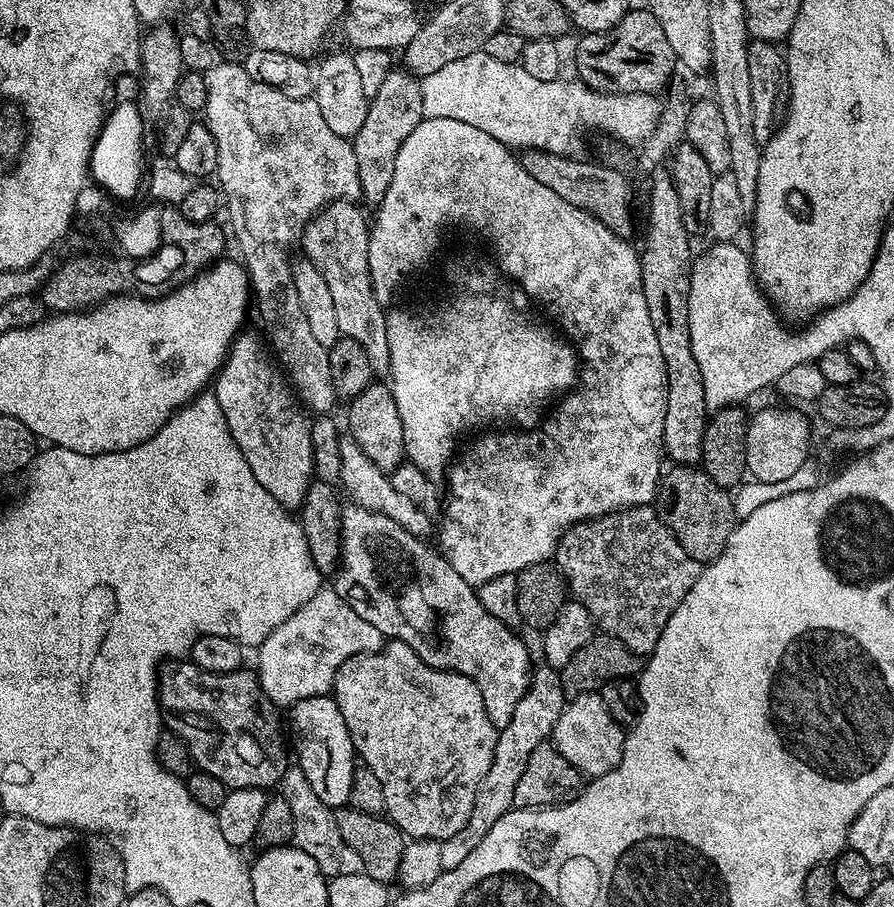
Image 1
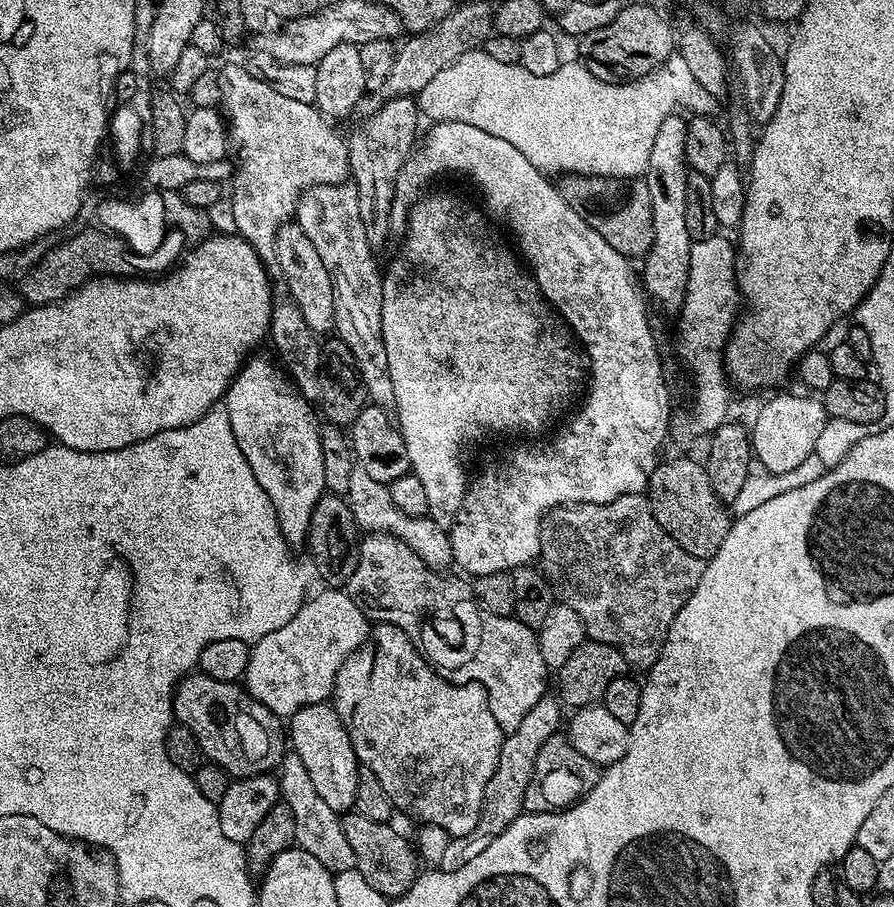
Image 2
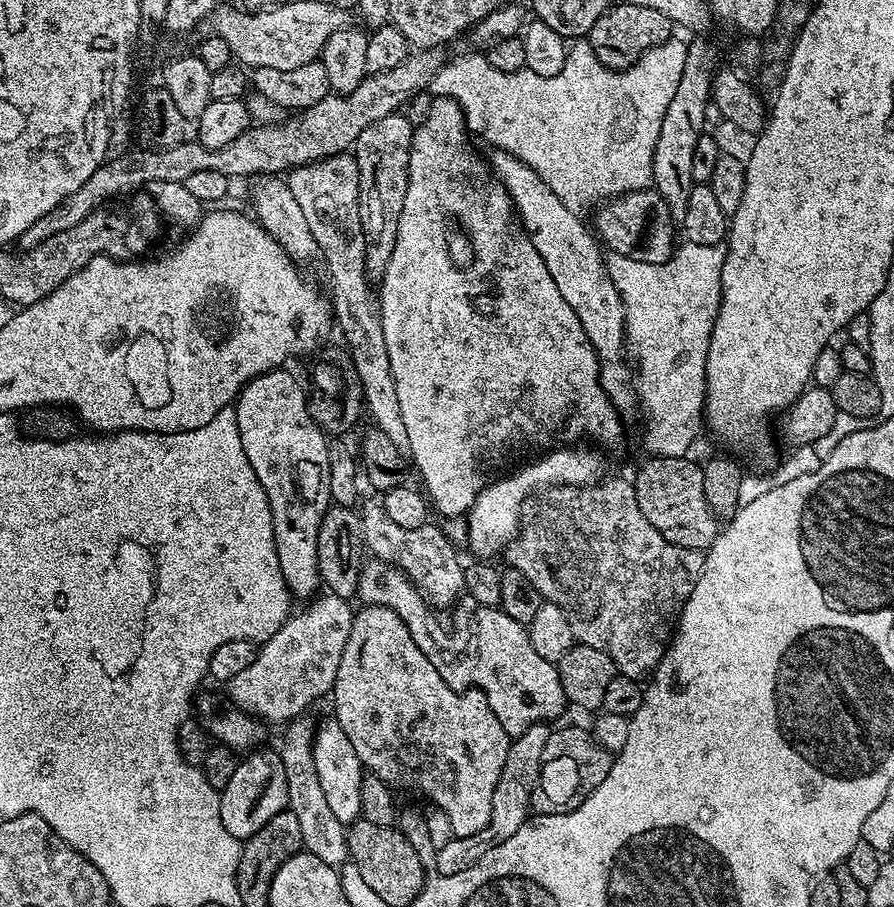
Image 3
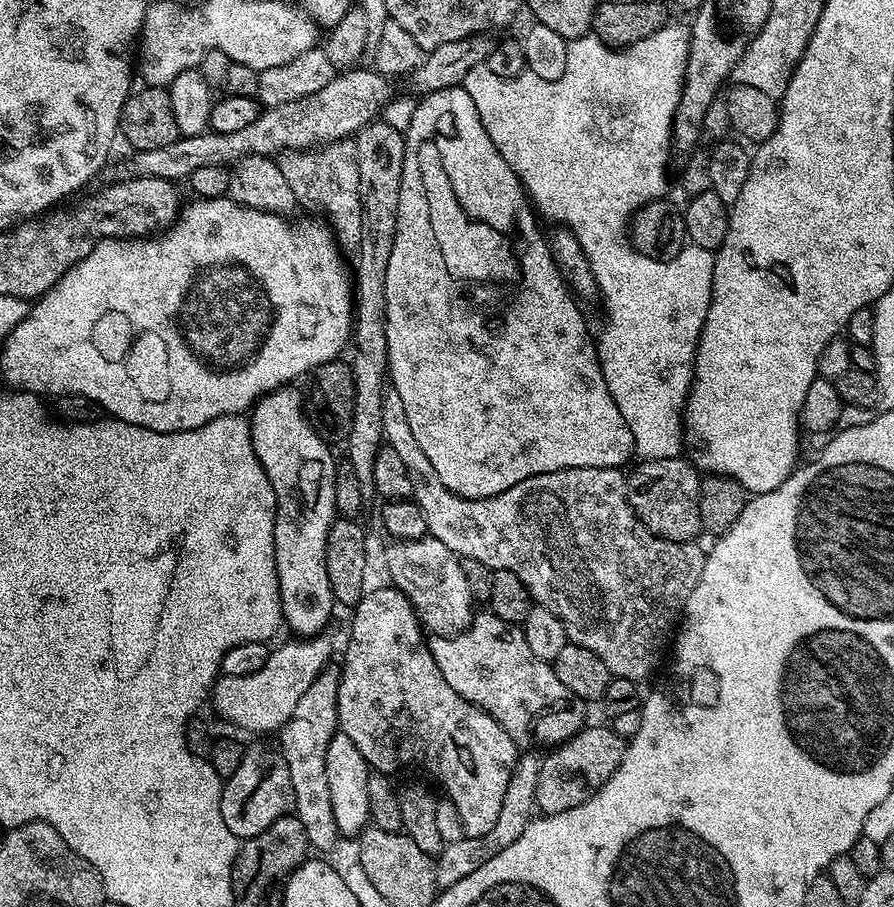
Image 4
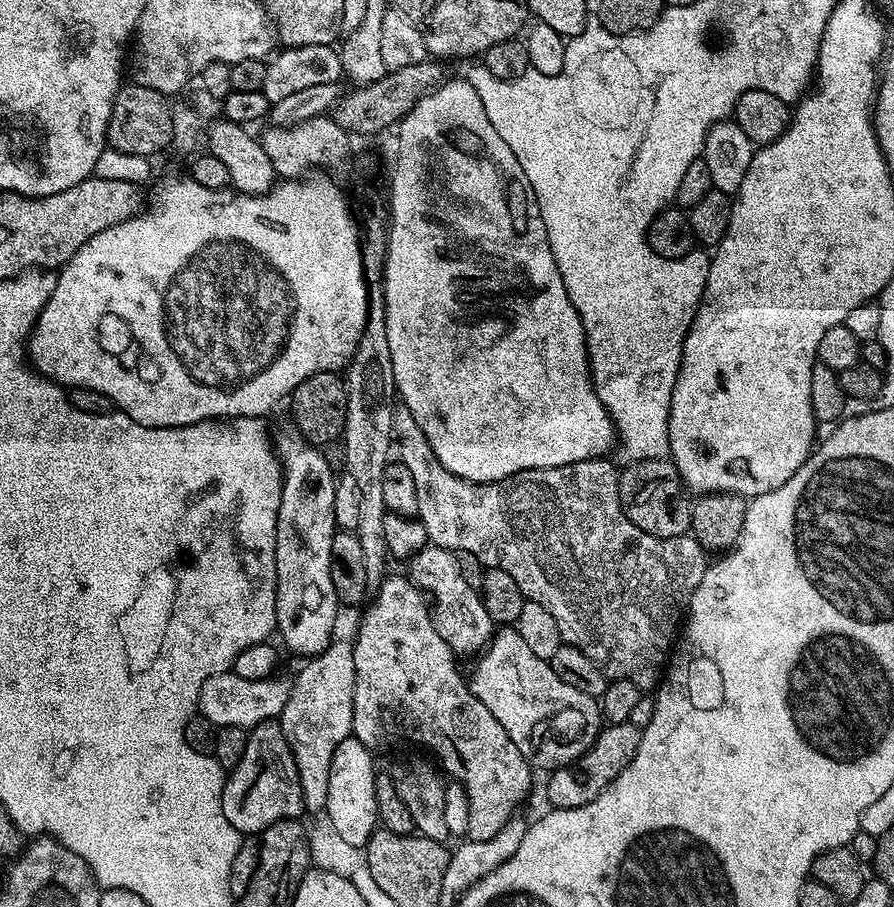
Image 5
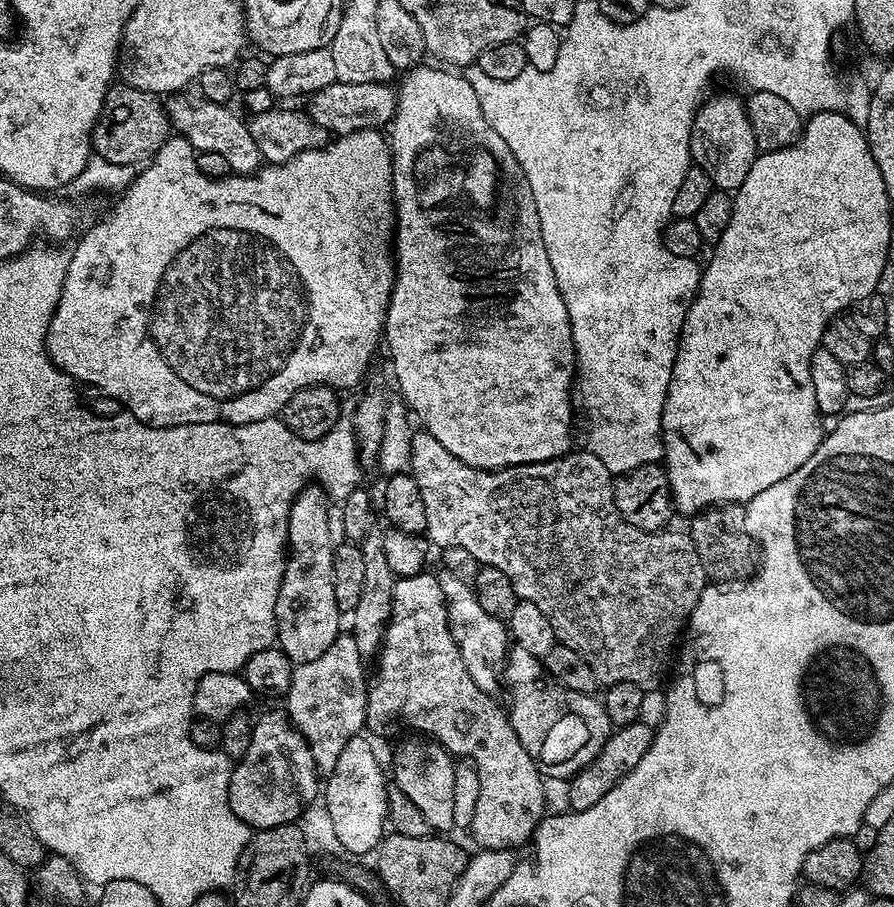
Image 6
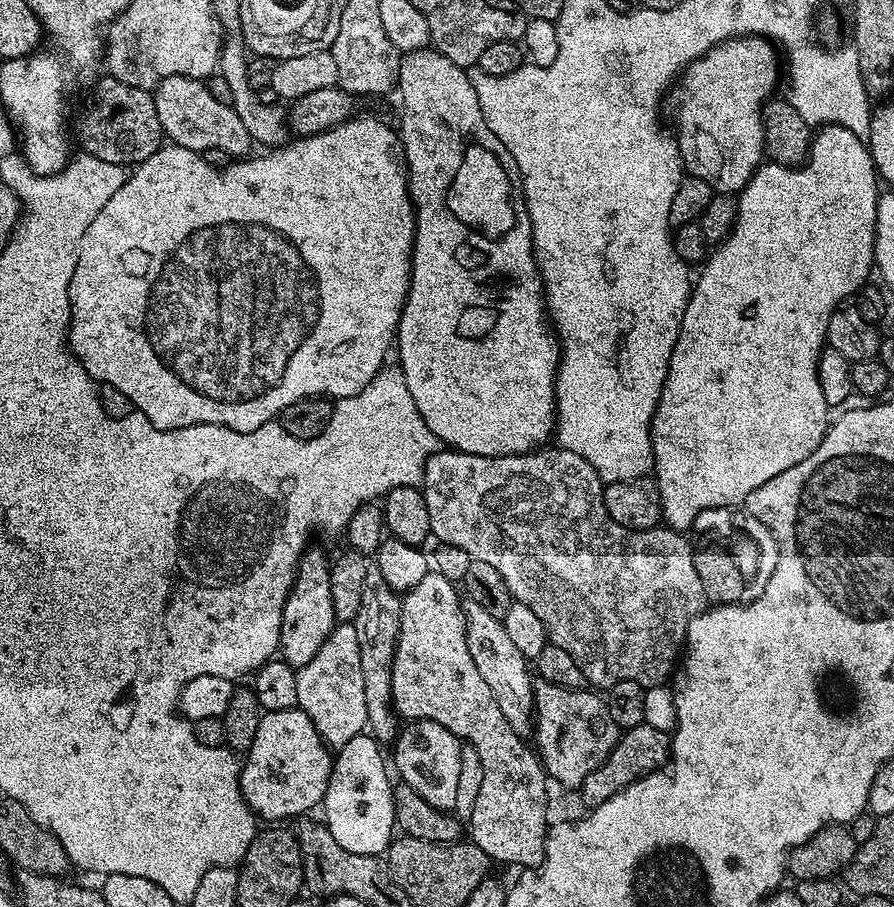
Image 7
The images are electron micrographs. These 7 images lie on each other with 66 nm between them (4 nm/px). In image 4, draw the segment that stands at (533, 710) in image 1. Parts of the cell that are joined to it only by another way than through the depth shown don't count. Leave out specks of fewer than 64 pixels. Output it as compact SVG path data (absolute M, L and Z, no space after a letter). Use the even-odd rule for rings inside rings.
M532 752L526 753L525 756L523 753L517 759L516 766L512 770L510 786L506 786L506 794L502 798L502 811L498 813L498 822L494 822L494 830L490 830L490 834L477 840L465 838L453 844L445 844L443 852L436 860L437 885L447 886L466 878L474 870L478 870L478 866L482 866L482 862L486 862L490 858L494 858L494 854L506 850L506 846L510 846L510 842L514 842L514 838L518 838L518 834L522 834L522 830L526 830L526 826L533 820L534 813L537 811L536 791L538 790L540 761L541 757L535 756Z

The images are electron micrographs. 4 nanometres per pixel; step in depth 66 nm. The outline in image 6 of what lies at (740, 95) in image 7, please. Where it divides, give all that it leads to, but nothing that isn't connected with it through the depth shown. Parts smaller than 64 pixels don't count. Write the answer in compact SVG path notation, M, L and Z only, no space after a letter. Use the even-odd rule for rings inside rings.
M716 96L701 103L692 124L690 150L695 167L710 174L713 185L720 190L735 190L750 174L750 166L758 155L754 130L750 130L748 110L743 99L736 96Z

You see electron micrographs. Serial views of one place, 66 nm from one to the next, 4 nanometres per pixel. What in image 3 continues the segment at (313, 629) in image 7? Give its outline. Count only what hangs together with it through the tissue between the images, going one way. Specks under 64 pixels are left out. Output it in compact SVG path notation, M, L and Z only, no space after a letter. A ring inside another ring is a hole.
M288 370L263 372L245 384L234 405L238 434L242 438L242 450L258 474L258 482L266 490L266 498L272 511L274 546L278 554L278 566L286 578L286 586L293 597L308 596L321 591L318 570L318 526L322 526L324 512L332 504L330 494L330 458L328 457L329 437L314 422L308 409L309 393L291 376Z

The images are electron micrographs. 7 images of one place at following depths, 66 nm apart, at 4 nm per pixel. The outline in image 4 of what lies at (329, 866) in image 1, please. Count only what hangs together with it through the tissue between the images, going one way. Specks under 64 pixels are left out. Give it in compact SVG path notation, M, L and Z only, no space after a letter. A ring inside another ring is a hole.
M326 670L322 673L310 690L302 694L298 706L294 706L294 714L290 714L278 732L278 747L286 758L290 782L294 786L294 814L302 822L306 838L313 849L332 848L340 836L334 822L334 802L330 802L330 782L326 782L326 746L330 746L330 738L336 736L340 722L339 686L339 671Z

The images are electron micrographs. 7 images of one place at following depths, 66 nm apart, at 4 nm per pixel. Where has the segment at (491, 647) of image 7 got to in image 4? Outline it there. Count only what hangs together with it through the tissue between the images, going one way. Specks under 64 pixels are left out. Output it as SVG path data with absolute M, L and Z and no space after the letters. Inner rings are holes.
M426 535L421 540L397 540L384 552L391 583L411 602L420 623L432 636L457 636L472 625L474 601L466 574L462 574L461 557L442 546L438 538Z

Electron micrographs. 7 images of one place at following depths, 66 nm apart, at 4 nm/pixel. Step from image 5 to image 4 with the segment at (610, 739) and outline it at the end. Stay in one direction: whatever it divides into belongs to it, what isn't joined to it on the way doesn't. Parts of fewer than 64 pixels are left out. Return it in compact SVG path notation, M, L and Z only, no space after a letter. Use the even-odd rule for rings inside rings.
M585 726L576 735L557 744L552 752L540 761L538 774L538 790L536 791L536 807L543 815L553 816L562 814L566 810L574 810L574 806L582 806L595 794L603 784L618 770L624 757L626 747L625 737L610 726L591 728Z

